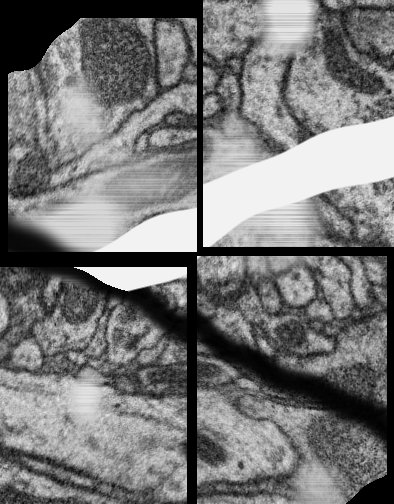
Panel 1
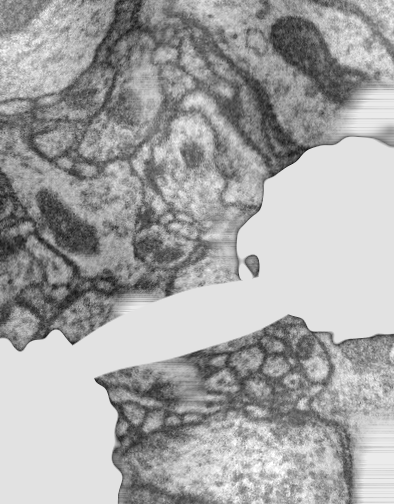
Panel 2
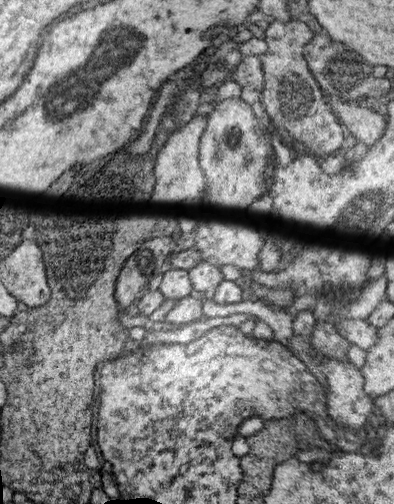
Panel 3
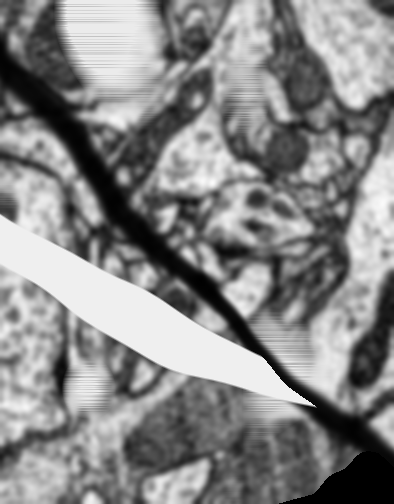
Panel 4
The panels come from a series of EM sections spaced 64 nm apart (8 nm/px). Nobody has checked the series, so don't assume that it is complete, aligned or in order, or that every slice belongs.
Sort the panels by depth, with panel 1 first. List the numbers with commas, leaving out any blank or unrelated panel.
1, 4, 3, 2

